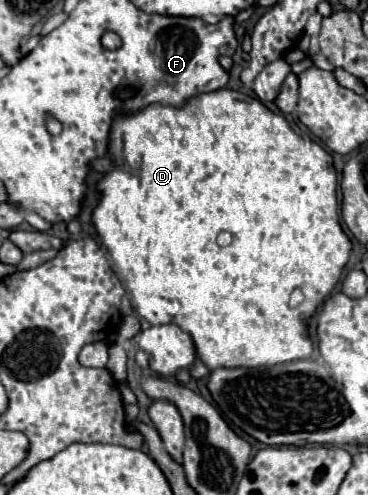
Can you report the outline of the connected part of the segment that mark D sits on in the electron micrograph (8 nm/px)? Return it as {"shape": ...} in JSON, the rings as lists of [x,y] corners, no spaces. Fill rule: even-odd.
{"shape":[[[217,89],[189,97],[183,107],[149,105],[137,113],[117,115],[109,131],[109,155],[113,159],[113,167],[103,175],[103,179],[97,181],[101,199],[93,209],[91,221],[101,243],[113,257],[117,273],[127,283],[137,315],[151,325],[163,325],[167,319],[181,325],[193,337],[197,357],[211,371],[219,367],[257,367],[309,359],[313,345],[307,337],[307,323],[337,285],[351,251],[351,241],[343,233],[337,219],[337,175],[333,169],[333,157],[321,145],[311,141],[297,125],[289,125],[283,115],[275,115],[259,99],[247,97],[233,89]],[[297,287],[301,291],[295,291],[295,301],[289,301],[289,295]]]}

